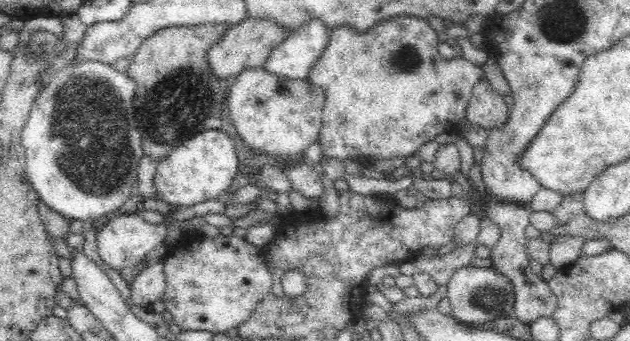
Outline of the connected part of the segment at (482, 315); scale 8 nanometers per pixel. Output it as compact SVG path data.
M462 266L453 272L447 284L447 299L451 303L452 315L463 324L484 323L495 320L503 315L514 316L515 295L513 285L509 279L491 266L485 268L481 266Z

